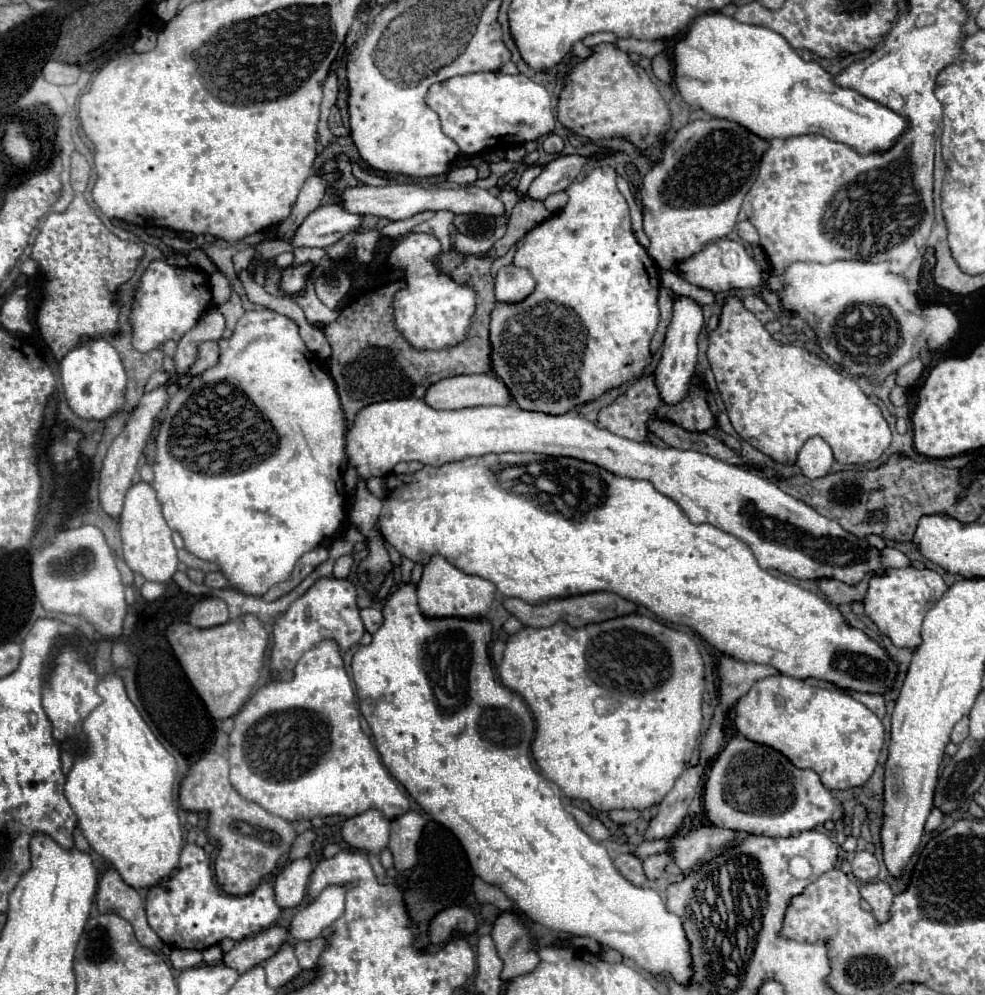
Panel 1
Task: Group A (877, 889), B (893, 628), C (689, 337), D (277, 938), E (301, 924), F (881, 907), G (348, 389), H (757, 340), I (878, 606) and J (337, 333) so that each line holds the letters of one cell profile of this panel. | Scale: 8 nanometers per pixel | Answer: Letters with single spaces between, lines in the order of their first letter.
A F
B I
C
D
E
G J
H

